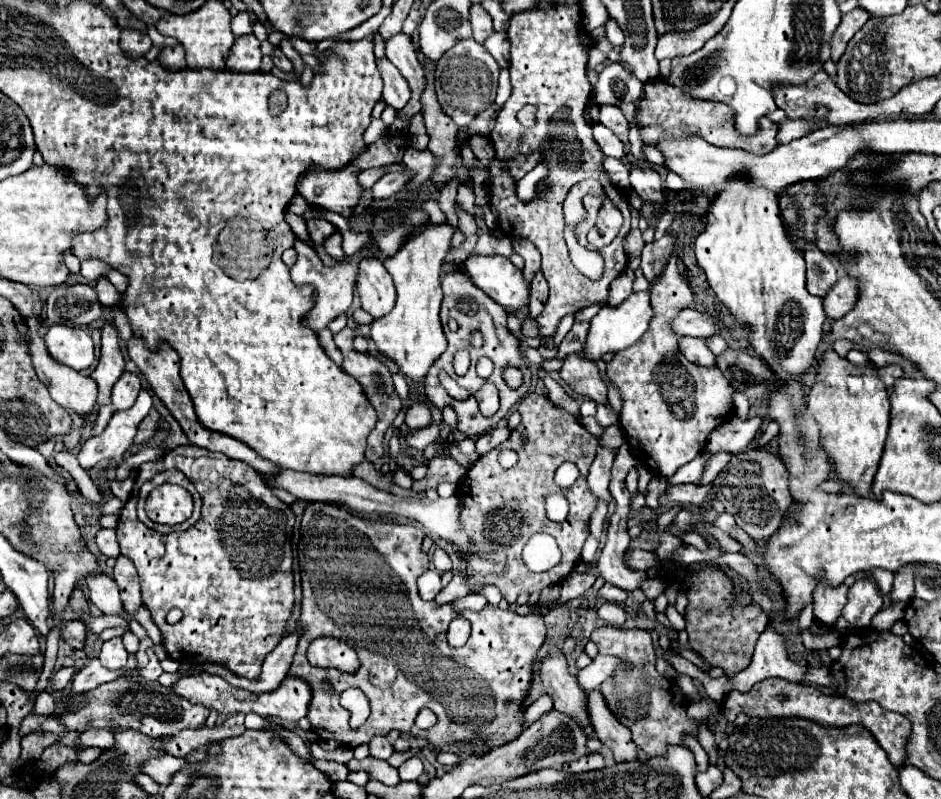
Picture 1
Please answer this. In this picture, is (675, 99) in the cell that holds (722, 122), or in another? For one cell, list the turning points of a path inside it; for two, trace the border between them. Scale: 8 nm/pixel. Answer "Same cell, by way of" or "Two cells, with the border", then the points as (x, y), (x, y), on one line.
Same cell, by way of (698, 112)

